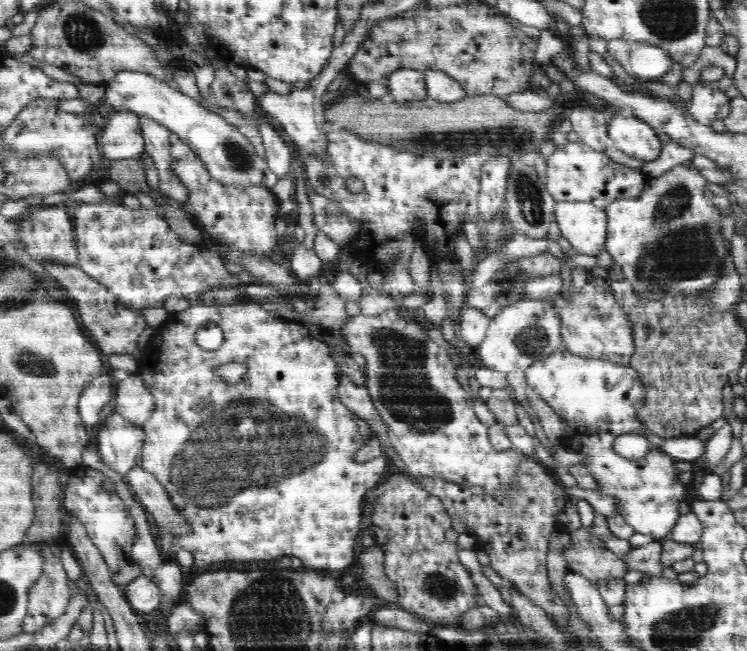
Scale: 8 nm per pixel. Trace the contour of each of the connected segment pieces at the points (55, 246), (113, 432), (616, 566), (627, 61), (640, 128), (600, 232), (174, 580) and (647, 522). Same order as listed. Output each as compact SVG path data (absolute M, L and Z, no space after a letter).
M63 204L56 206L48 206L42 208L40 206L32 208L26 214L22 214L16 218L19 220L17 224L17 235L21 246L30 254L31 258L39 263L51 262L56 264L76 264L78 262L78 251L74 238L74 221L72 218L72 209L65 207Z
M113 413L102 417L95 436L96 447L101 461L116 474L125 479L127 472L138 464L139 452L143 445L145 432L140 426Z
M582 526L580 530L576 529L576 532L569 532L569 535L572 544L562 552L568 563L568 570L590 580L593 586L598 587L600 580L623 580L630 572L618 555L601 548L590 539L588 528Z
M614 38L608 41L608 53L628 74L646 80L662 78L673 64L665 50L649 42L630 42Z
M619 111L608 123L608 136L612 147L645 162L658 158L663 149L650 124Z
M555 202L554 217L574 253L597 256L606 242L606 211L588 202Z
M166 560L165 564L158 569L146 570L144 576L154 576L150 579L158 584L158 588L162 591L162 599L159 609L163 613L173 611L178 606L177 600L179 599L180 592L182 592L182 576L180 564L176 560Z
M560 349L548 358L534 362L524 372L527 388L536 392L565 422L565 434L560 439L559 444L564 448L567 448L571 442L578 442L583 446L579 452L585 454L587 459L584 463L576 465L584 465L590 469L590 473L598 481L596 492L617 498L621 505L617 514L624 517L624 520L635 532L647 534L654 541L664 541L679 519L678 504L689 498L689 485L680 483L678 480L680 473L675 467L677 461L671 456L662 454L659 447L655 445L650 446L650 452L644 458L636 459L624 458L622 455L616 454L613 449L613 442L617 436L628 433L638 433L645 436L645 432L648 431L637 419L637 412L645 403L645 386L641 383L638 371L629 365L620 366L616 362L605 359L580 358L568 350Z

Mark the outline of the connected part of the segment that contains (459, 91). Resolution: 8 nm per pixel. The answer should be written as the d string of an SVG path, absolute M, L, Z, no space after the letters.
M438 70L424 72L427 97L442 104L451 104L467 98L464 88L448 74Z

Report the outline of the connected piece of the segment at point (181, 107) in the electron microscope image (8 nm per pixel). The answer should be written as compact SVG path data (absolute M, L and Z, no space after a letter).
M125 71L119 73L112 83L108 83L105 103L113 111L131 111L166 126L180 141L192 148L194 154L205 163L208 174L224 186L239 184L271 189L278 182L267 162L258 156L256 148L236 126L182 94L175 85L158 81L142 72Z

